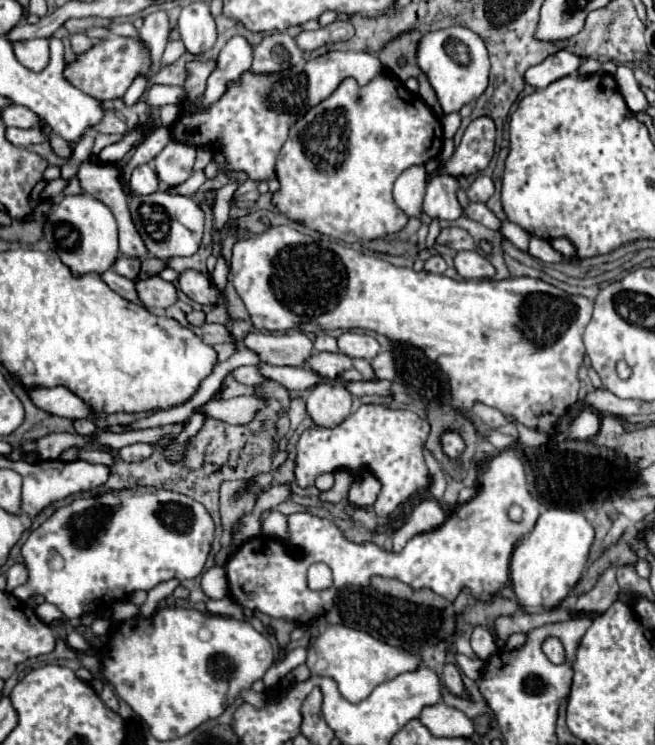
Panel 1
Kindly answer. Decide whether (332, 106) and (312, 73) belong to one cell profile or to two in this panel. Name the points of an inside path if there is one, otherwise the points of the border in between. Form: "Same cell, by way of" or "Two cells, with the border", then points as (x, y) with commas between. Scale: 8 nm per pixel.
Two cells, with the border (296, 123), (307, 111), (310, 111), (315, 105), (330, 97), (345, 79), (353, 78), (357, 80), (360, 86), (366, 85)

